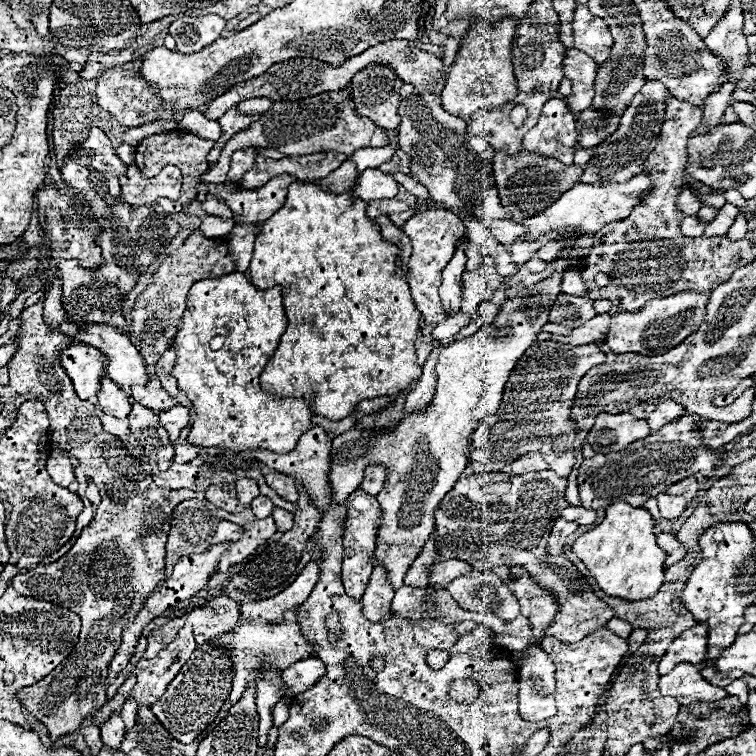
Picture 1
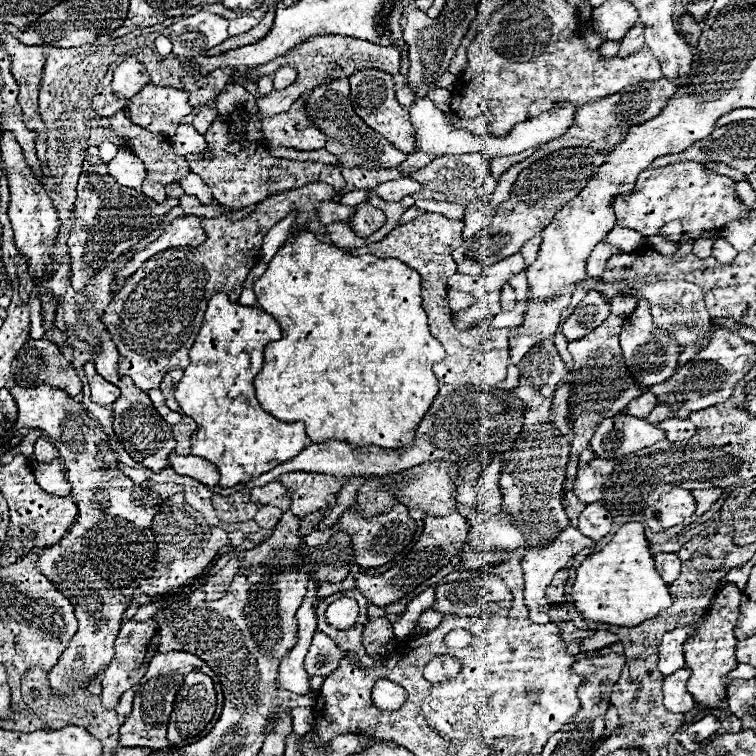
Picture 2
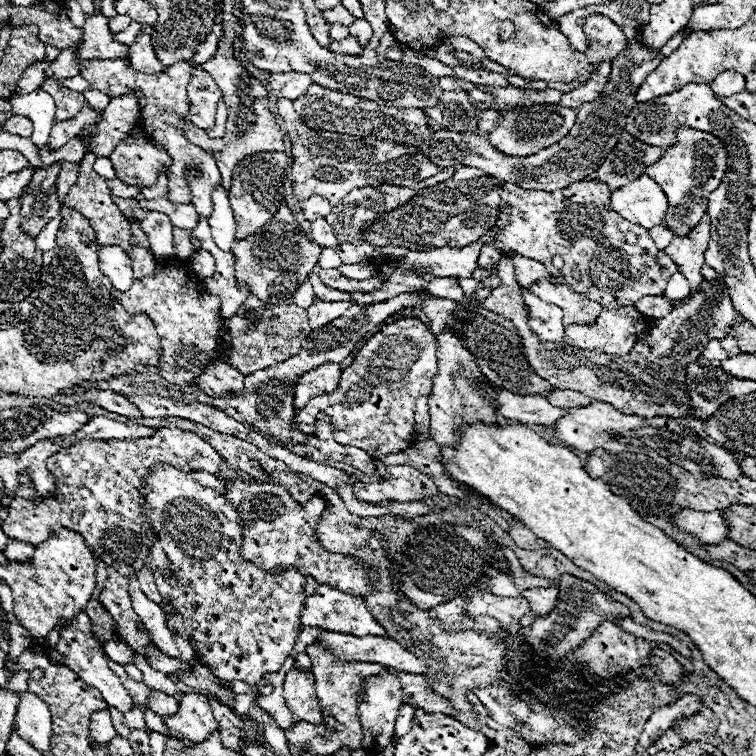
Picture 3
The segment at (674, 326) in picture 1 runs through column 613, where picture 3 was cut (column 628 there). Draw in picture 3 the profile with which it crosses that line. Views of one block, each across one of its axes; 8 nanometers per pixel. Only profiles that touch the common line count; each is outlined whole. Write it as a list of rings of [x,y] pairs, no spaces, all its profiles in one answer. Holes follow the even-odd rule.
[[[630,306],[618,310],[602,310],[596,324],[592,326],[566,326],[564,342],[576,348],[586,348],[594,352],[618,354],[624,356],[632,350],[636,340],[648,334],[648,324],[640,320],[634,324],[634,316],[640,312],[632,310]]]

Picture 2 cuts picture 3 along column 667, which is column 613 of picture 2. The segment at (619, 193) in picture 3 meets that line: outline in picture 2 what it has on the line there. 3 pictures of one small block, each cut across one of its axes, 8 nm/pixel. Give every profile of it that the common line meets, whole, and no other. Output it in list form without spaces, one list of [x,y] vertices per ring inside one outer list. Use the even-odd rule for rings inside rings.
[[[678,162],[664,168],[648,168],[638,174],[634,192],[612,198],[616,224],[638,230],[642,236],[652,236],[670,220],[680,220],[684,232],[700,238],[706,230],[718,230],[736,218],[744,218],[748,208],[742,206],[734,194],[736,182],[720,176],[696,162]]]

